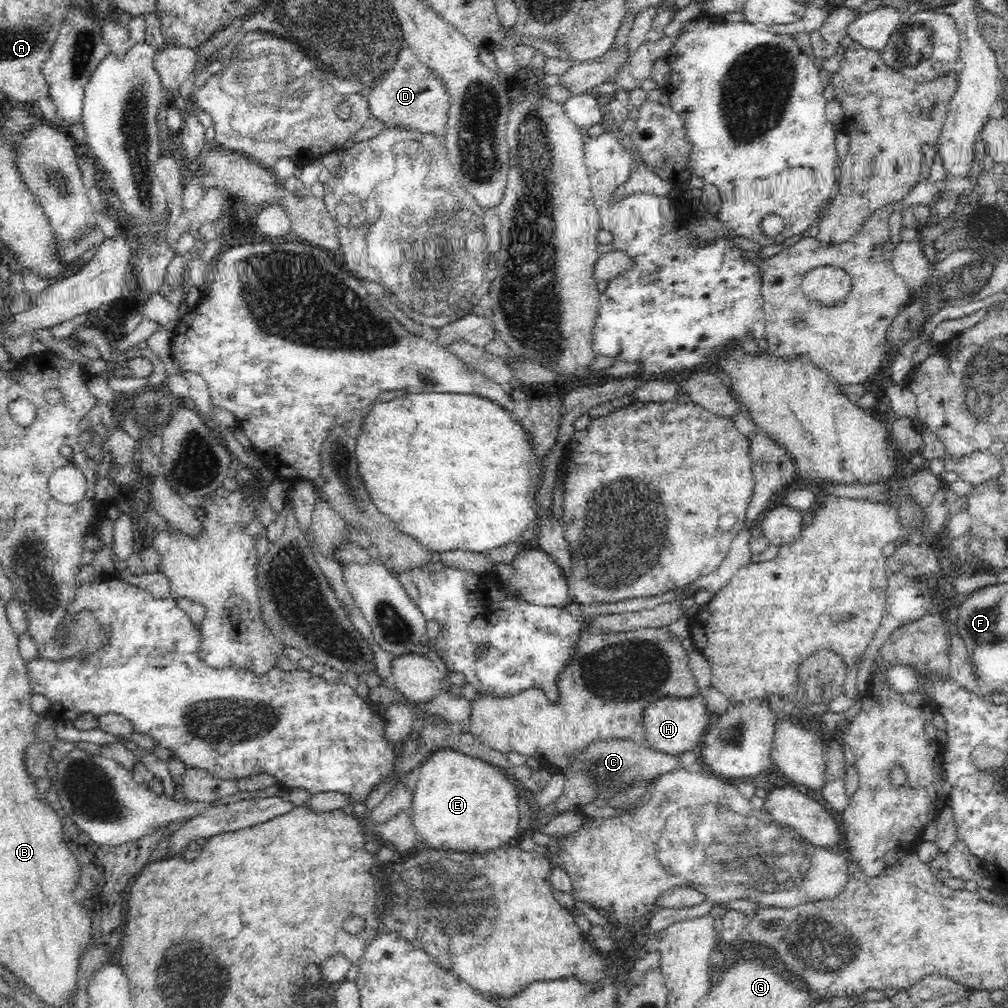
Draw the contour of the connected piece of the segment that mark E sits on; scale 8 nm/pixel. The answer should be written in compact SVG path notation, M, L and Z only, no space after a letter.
M452 749L434 751L420 763L419 769L411 820L419 841L431 849L482 854L509 846L512 840L523 836L518 829L518 792L507 773Z

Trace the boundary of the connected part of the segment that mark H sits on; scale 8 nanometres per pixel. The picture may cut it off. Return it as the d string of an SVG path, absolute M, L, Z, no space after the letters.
M700 693L690 698L664 697L650 703L643 713L645 743L656 751L680 755L686 750L692 750L698 744L698 740L703 738L704 731L710 726L711 715Z

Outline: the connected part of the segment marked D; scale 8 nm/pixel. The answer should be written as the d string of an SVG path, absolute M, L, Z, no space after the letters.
M404 43L398 53L394 68L366 93L370 114L382 120L384 126L404 126L420 134L434 134L439 137L446 132L446 118L450 106L450 93L432 69L422 64L412 47Z

